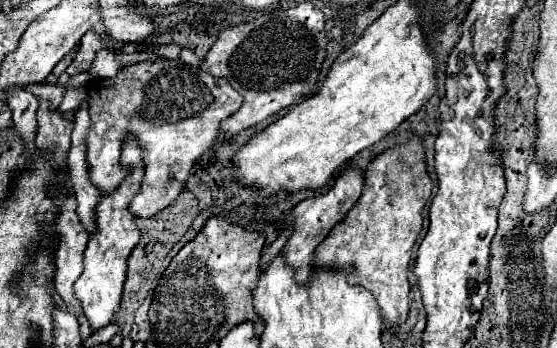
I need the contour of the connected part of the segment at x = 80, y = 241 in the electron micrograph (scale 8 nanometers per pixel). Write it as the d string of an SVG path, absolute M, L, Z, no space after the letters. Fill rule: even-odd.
M70 196L58 208L56 216L56 234L58 234L58 248L56 248L56 274L54 274L54 288L66 300L68 310L72 314L80 314L80 302L74 298L74 282L82 274L82 254L88 244L88 234L84 232L80 218L76 214L76 198Z

